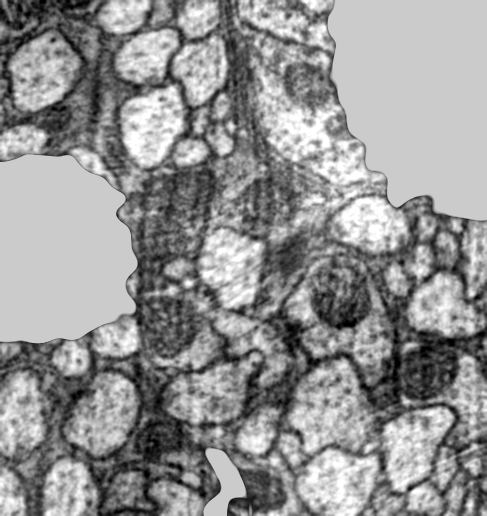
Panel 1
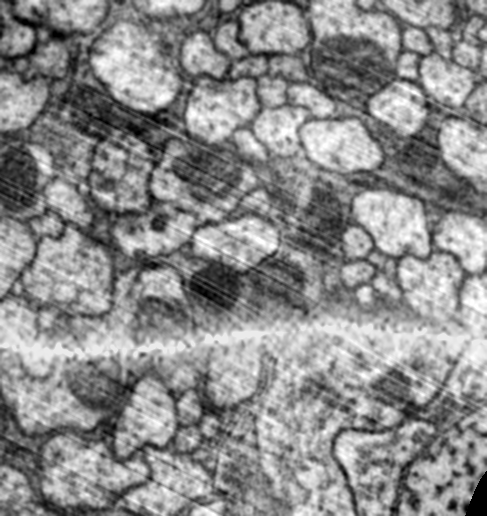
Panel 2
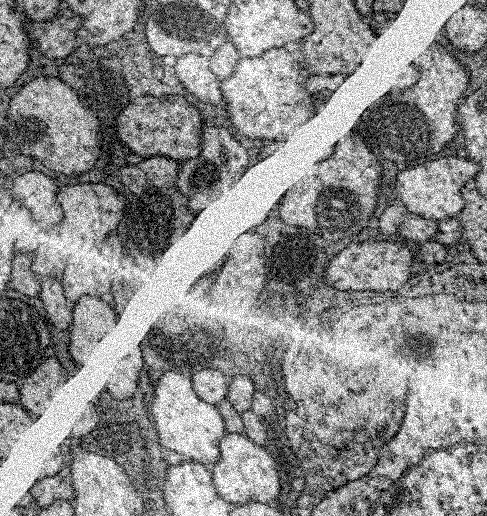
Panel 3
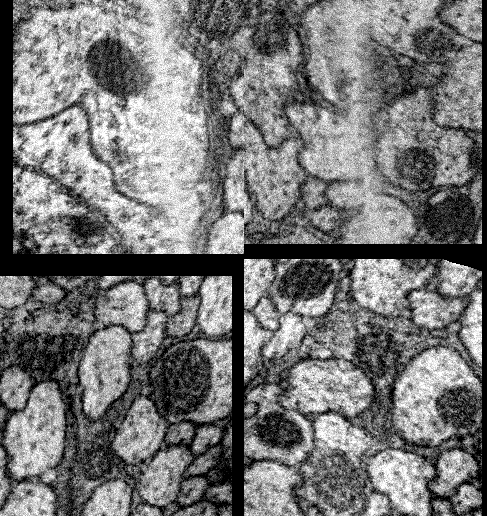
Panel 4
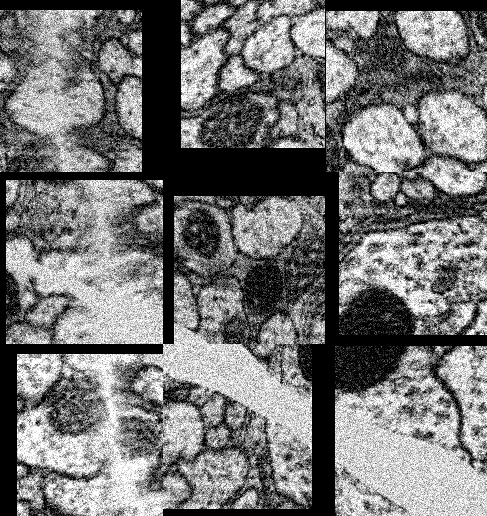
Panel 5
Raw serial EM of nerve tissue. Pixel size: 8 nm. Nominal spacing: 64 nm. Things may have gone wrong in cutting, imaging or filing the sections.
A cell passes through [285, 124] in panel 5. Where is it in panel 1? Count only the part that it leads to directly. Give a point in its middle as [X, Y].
[181, 270]

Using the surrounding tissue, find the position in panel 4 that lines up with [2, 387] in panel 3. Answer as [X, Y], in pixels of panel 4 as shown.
[180, 429]

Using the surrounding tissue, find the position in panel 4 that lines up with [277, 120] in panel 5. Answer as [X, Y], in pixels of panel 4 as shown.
[56, 288]

